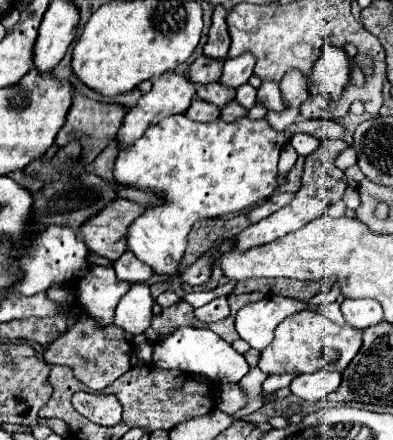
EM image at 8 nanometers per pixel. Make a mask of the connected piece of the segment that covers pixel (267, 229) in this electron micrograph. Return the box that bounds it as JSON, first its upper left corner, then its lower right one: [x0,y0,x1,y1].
[236,140,346,252]

